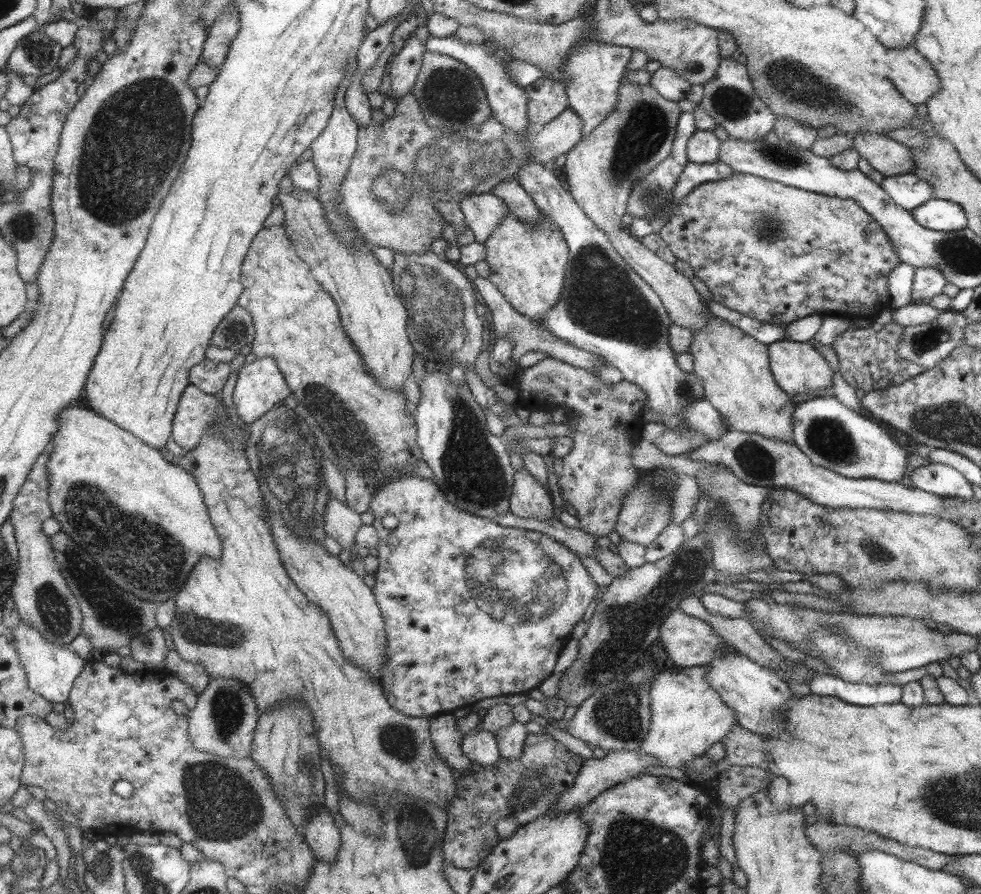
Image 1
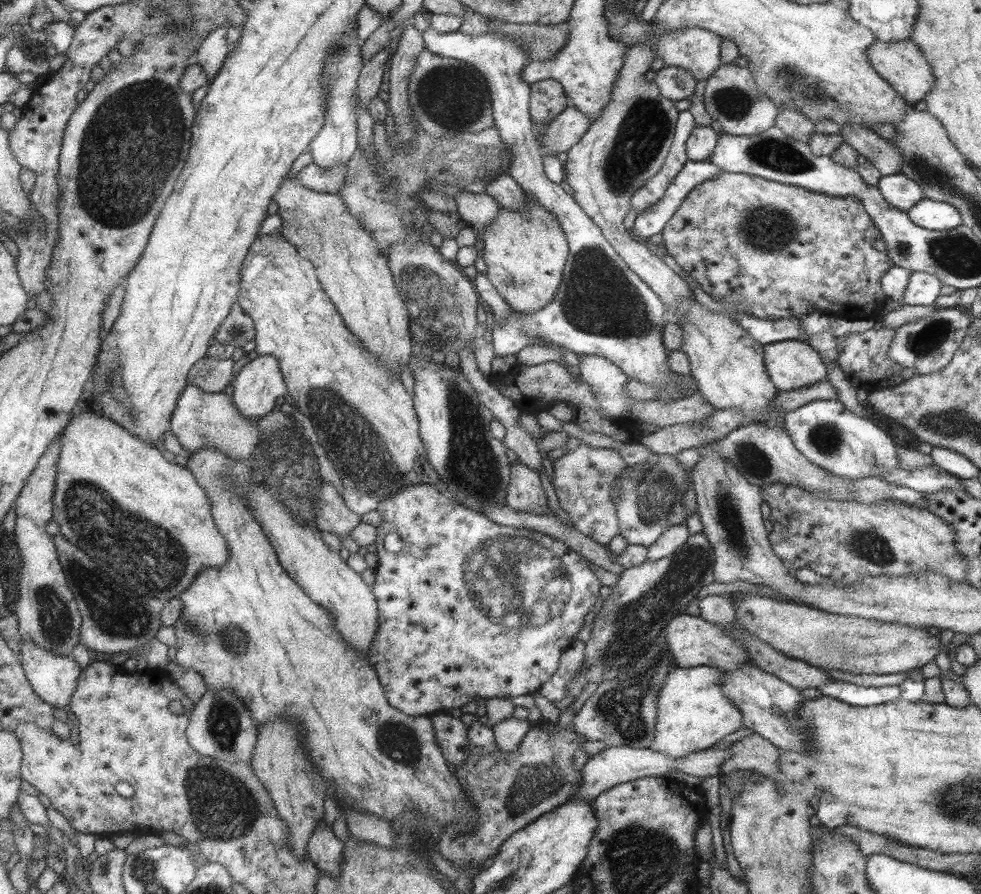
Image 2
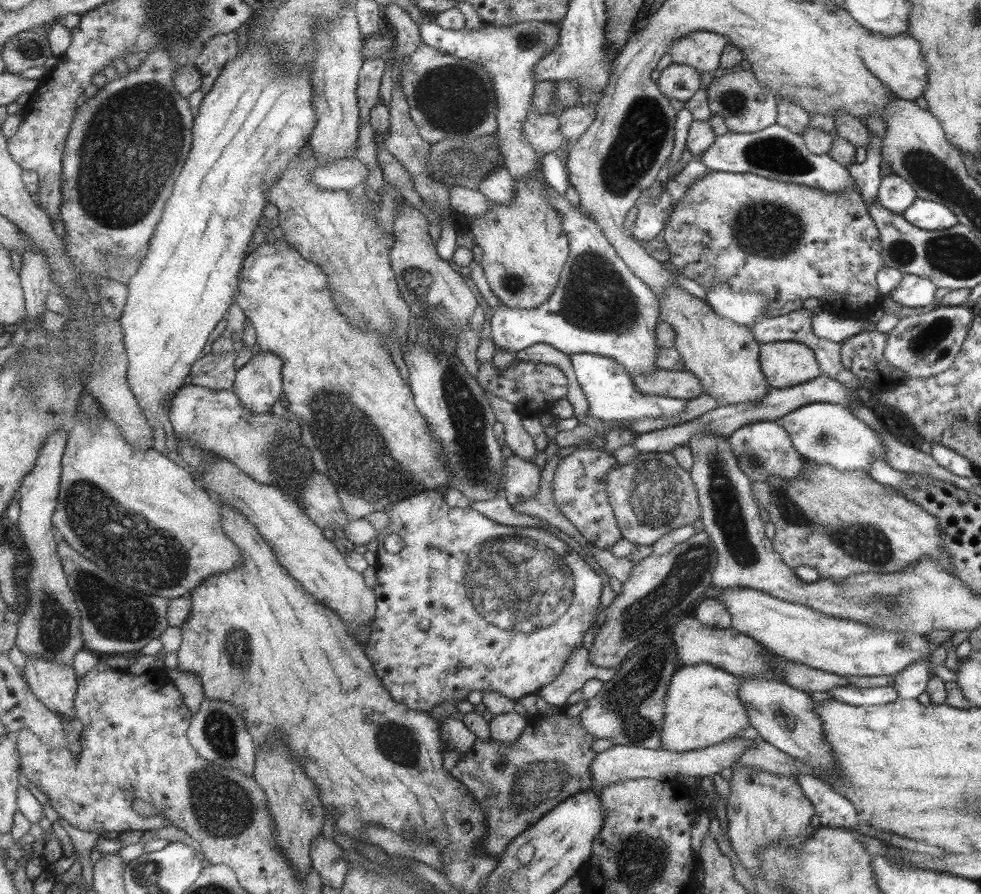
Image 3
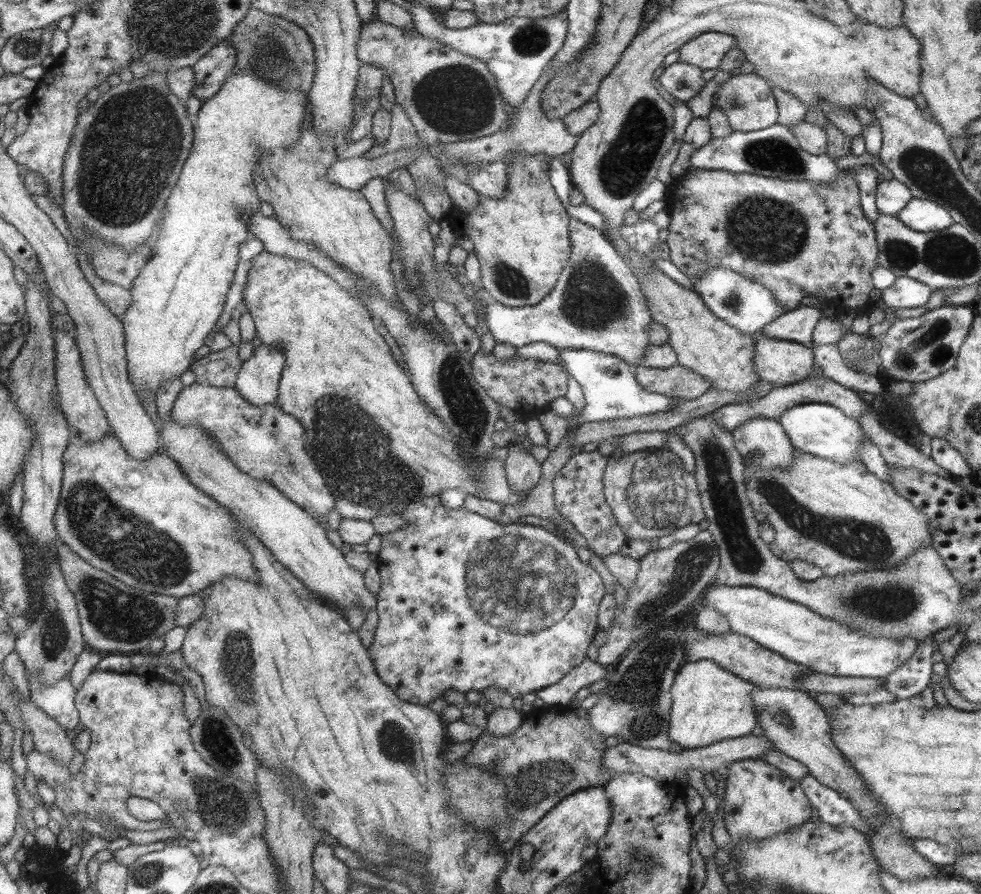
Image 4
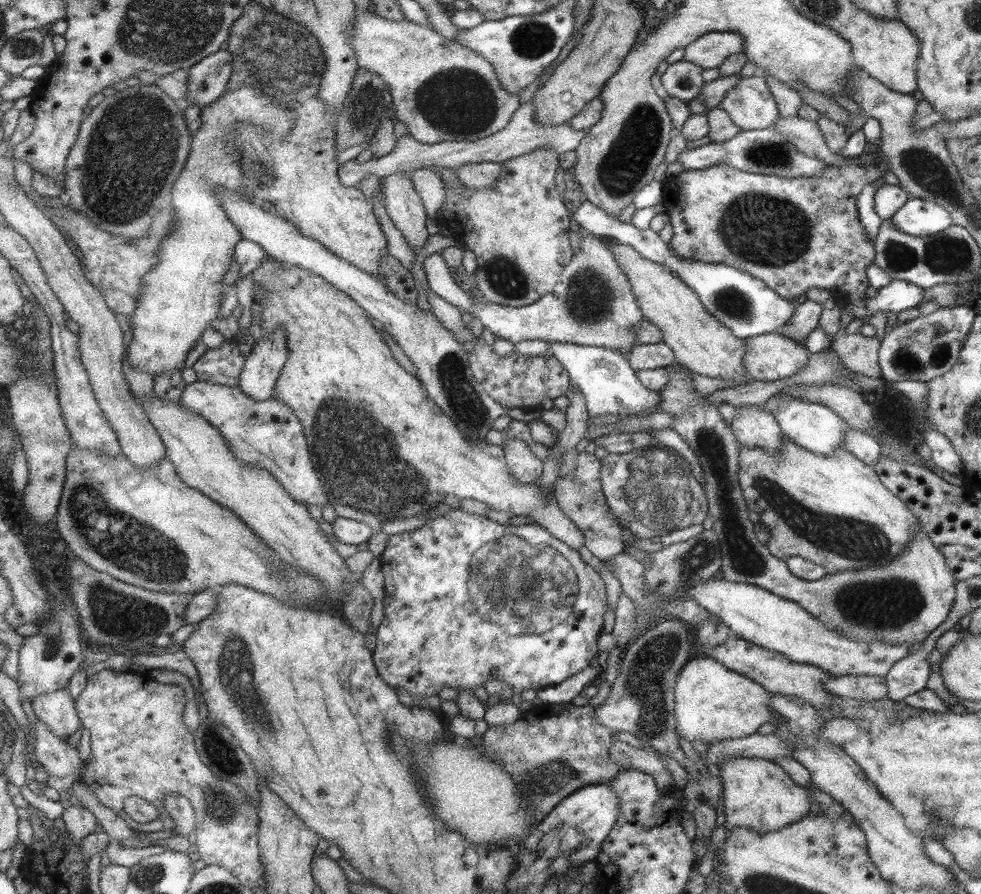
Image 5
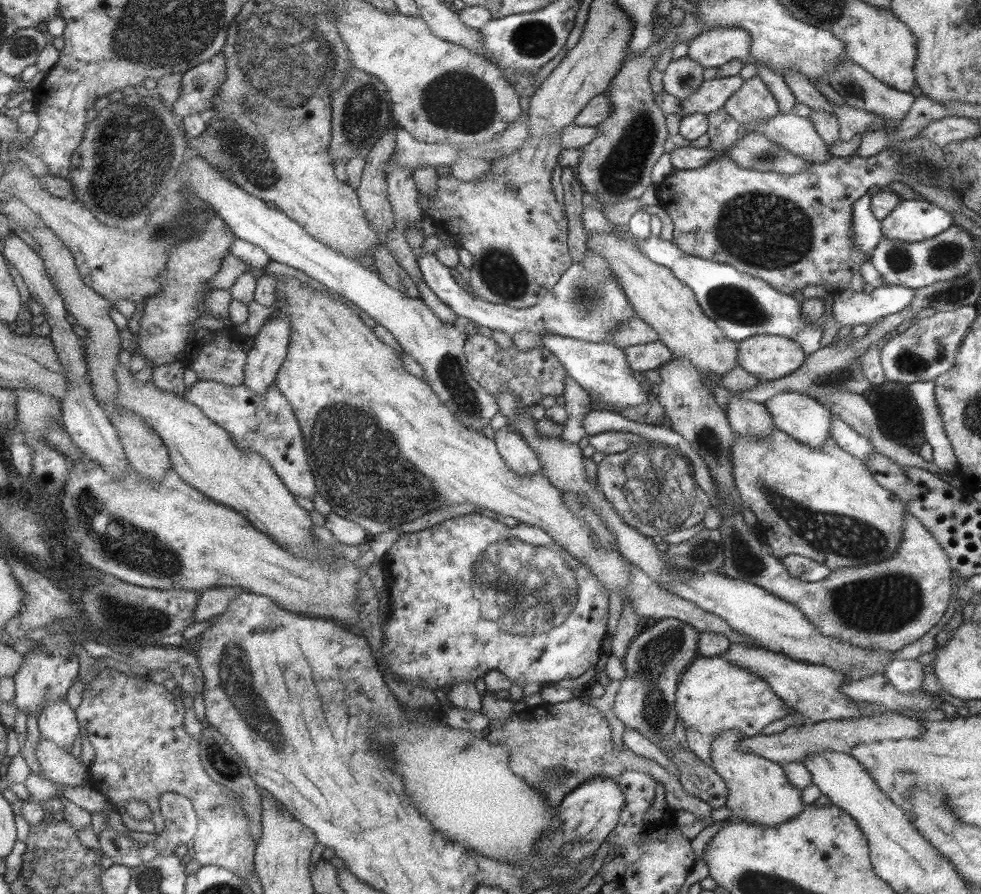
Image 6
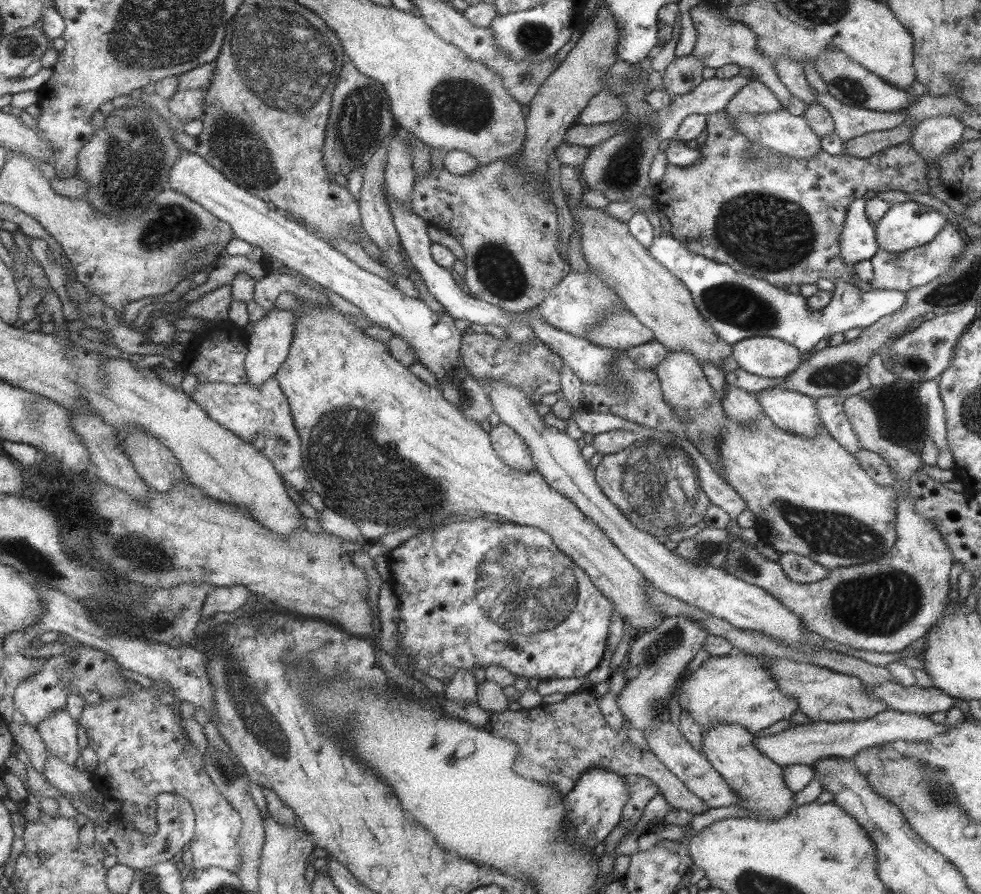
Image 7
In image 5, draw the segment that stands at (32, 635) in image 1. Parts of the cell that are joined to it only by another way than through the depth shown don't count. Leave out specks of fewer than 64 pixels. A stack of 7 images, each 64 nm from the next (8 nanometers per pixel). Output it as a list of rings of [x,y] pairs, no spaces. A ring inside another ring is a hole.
[[[69,688],[43,693],[31,702],[37,718],[45,721],[59,737],[74,742],[83,726],[76,700]]]

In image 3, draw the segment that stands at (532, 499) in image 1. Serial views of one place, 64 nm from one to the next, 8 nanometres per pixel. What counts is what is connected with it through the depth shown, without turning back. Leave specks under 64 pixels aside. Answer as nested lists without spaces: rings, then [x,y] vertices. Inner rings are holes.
[[[513,454],[506,459],[504,471],[504,497],[507,504],[521,504],[523,500],[531,500],[539,490],[541,471],[535,463],[522,460]]]

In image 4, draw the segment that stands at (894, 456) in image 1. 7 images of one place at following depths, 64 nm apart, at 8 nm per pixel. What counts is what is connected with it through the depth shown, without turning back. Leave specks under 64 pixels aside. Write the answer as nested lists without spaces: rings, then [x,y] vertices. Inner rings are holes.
[[[817,403],[796,405],[784,412],[776,422],[781,424],[792,448],[796,448],[798,452],[833,461],[837,465],[860,462],[858,447],[859,443],[866,440],[866,436],[856,420],[847,417],[834,405]]]

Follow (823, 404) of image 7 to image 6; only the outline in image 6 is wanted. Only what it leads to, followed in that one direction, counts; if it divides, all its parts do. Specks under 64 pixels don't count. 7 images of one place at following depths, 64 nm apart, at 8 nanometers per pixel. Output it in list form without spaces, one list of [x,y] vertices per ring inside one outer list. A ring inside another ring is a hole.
[[[831,412],[830,432],[834,442],[837,442],[839,448],[844,449],[850,456],[857,457],[859,461],[865,463],[871,454],[874,454],[874,448],[869,440],[854,432],[847,424],[844,424],[836,415]]]

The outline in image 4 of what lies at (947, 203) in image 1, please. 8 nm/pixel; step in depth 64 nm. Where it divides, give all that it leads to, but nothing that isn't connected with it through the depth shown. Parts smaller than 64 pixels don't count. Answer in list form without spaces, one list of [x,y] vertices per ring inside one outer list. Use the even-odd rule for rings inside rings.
[[[911,198],[909,202],[895,214],[907,228],[915,232],[942,231],[954,223],[950,213],[935,201]]]

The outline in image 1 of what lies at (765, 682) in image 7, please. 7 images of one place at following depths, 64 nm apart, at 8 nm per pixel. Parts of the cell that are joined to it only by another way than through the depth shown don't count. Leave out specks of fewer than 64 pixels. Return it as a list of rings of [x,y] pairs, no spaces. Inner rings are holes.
[[[668,663],[651,680],[650,732],[637,749],[641,754],[651,754],[657,760],[657,766],[685,768],[693,756],[704,754],[711,744],[725,738],[738,724],[734,710],[722,700],[705,675],[703,666],[681,668]]]

